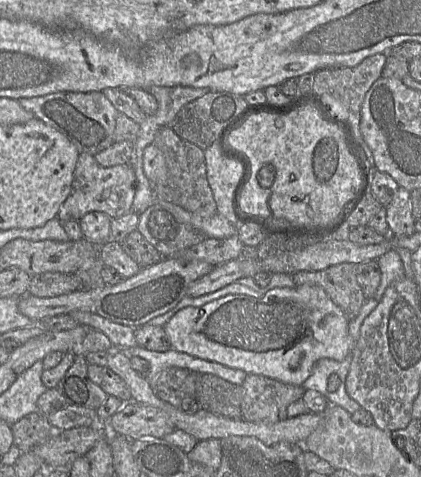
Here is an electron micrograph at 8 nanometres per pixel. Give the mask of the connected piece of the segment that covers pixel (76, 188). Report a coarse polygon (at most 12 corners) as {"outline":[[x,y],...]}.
{"outline":[[79,153],[57,218],[93,211],[111,219],[132,211],[129,164],[103,167]]}

